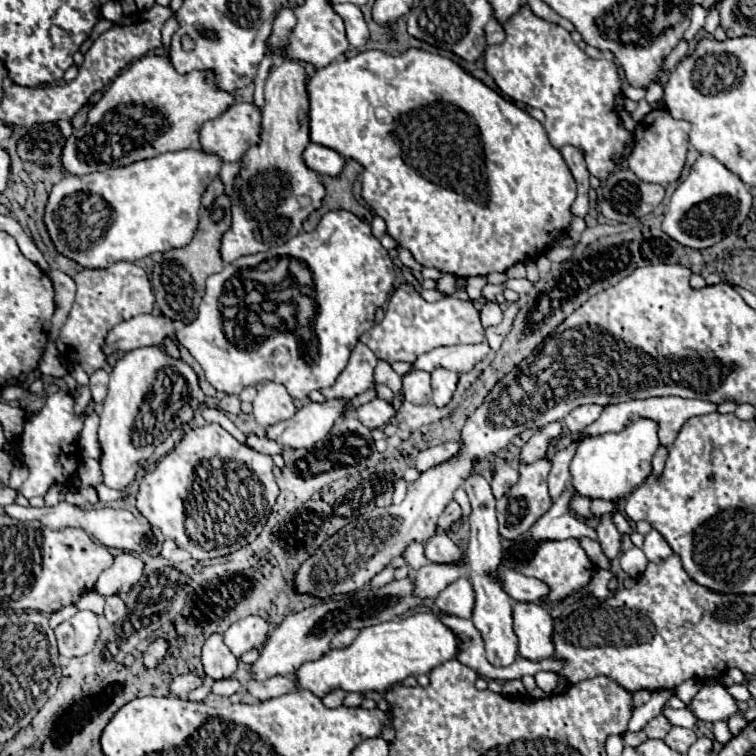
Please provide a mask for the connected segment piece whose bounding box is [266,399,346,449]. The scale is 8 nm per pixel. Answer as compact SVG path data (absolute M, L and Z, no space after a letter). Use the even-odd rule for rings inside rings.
M326 401L326 403L308 403L298 413L282 423L276 423L266 429L266 437L278 445L292 449L306 449L322 441L332 425L344 417L344 401Z

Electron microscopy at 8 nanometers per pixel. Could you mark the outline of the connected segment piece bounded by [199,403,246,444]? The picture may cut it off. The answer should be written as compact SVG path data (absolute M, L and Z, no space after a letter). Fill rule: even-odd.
M205 404L199 405L199 412L204 417L207 422L215 422L226 429L235 439L239 442L246 444L246 435L234 425L233 422L229 420L226 413L218 409L208 408Z

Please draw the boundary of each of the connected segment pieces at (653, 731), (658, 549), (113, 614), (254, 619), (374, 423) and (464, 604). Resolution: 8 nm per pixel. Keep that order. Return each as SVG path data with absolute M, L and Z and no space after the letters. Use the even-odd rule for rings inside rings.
M664 715L654 717L654 719L646 725L646 729L644 729L644 733L646 733L650 739L664 739L668 731L670 731L670 721L668 721Z
M654 529L646 535L642 551L646 553L646 557L648 557L652 563L662 563L666 557L672 555L672 549L670 549L670 545L666 543L666 539L664 539L658 531L654 531Z
M118 595L106 597L104 617L106 617L110 623L118 623L118 621L124 621L124 619L128 617L128 609L126 609L124 601L122 601Z
M248 615L244 619L234 621L226 633L224 643L238 657L250 649L260 649L268 639L268 623L258 615Z
M376 397L370 403L364 403L364 405L358 407L358 421L368 429L384 427L394 415L396 415L394 407L380 397Z
M460 577L454 583L450 583L444 591L438 593L438 597L434 601L434 609L442 611L442 613L450 613L450 615L470 619L472 609L474 609L472 583L466 577Z

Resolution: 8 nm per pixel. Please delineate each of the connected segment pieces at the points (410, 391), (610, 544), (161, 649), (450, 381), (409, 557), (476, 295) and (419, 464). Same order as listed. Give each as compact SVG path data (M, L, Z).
M414 371L402 377L404 397L406 401L414 405L426 405L432 401L432 389L430 389L430 373L426 371Z
M614 511L602 515L602 517L600 517L600 523L598 523L598 527L596 527L600 545L602 545L604 553L606 553L610 559L614 559L614 557L620 553L620 537L622 537L622 533L616 529L612 517L614 517Z
M164 637L154 639L154 641L146 647L146 651L144 651L144 655L142 655L144 667L146 667L146 669L154 669L154 667L162 665L162 661L164 661L164 657L166 657L166 651L168 651L168 641L166 641Z
M438 369L432 373L432 389L434 389L434 405L436 407L446 407L454 395L458 383L458 373Z
M412 543L408 549L406 549L406 555L404 555L406 563L412 567L412 569L420 569L424 565L428 565L430 561L426 559L424 555L424 545L422 543Z
M472 277L470 281L468 281L468 287L466 287L466 291L468 291L468 295L470 295L470 299L472 301L478 301L480 297L482 297L482 289L484 289L484 285L486 285L488 281L486 281L486 277Z
M450 441L450 443L440 443L440 445L434 445L434 447L420 451L416 457L416 469L426 471L438 463L444 463L446 459L450 459L450 455L458 453L458 447L460 447L460 443Z

